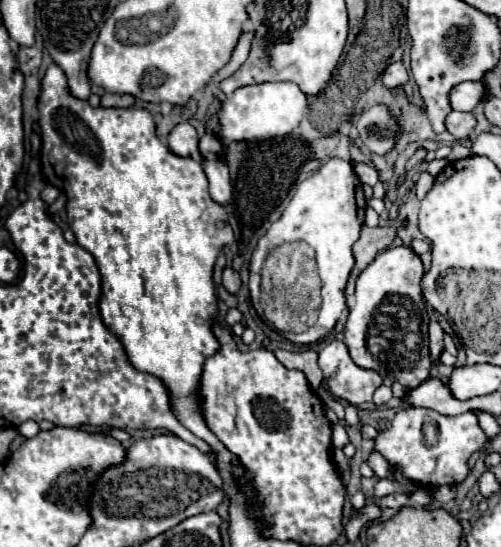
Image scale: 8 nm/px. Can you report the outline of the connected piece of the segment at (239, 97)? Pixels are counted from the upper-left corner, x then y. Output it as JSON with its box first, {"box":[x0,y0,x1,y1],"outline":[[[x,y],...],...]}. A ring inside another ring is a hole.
{"box":[220,81,308,149],"outline":[[[292,81],[240,87],[222,101],[222,111],[220,111],[222,145],[226,149],[226,145],[232,141],[256,141],[256,139],[288,135],[294,131],[294,127],[300,123],[300,119],[306,113],[308,113],[308,97]]]}

